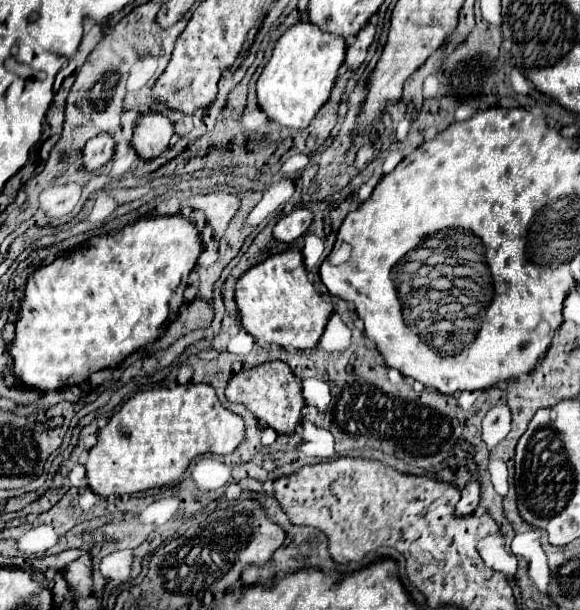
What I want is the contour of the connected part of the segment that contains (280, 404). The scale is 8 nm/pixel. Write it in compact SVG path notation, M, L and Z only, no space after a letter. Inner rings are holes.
M269 361L235 373L229 379L225 395L229 401L243 403L263 425L275 429L277 433L293 433L301 423L301 409L305 405L305 399L301 395L301 381L283 361Z

